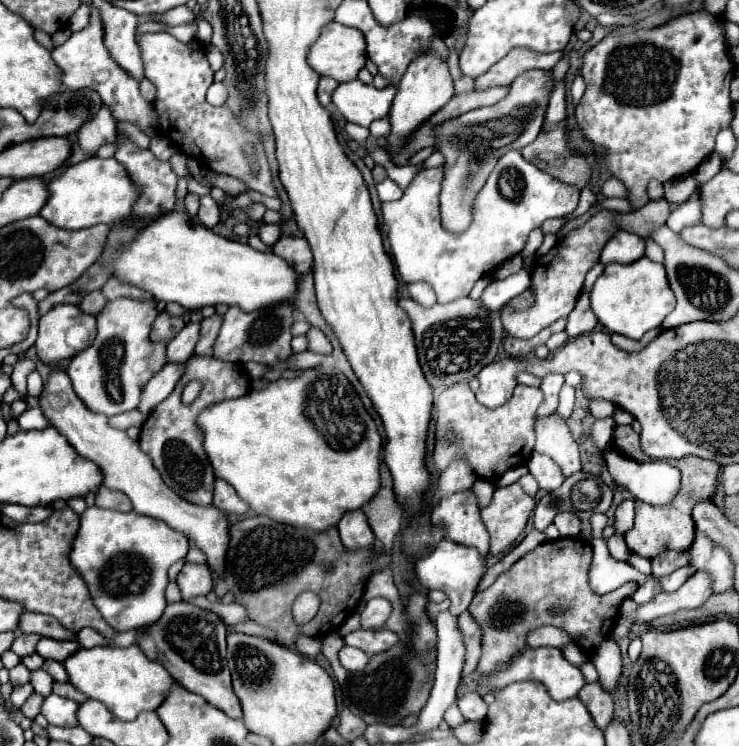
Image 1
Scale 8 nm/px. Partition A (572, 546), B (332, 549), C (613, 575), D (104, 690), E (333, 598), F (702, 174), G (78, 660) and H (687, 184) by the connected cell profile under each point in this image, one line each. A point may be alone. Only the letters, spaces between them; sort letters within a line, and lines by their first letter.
A
B E
C
D G
F
H

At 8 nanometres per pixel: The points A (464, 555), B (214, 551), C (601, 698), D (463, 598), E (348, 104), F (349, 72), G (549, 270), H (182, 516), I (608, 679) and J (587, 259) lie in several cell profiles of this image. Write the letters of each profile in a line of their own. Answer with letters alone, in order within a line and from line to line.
A D
B H
C
E
F
G J
I

